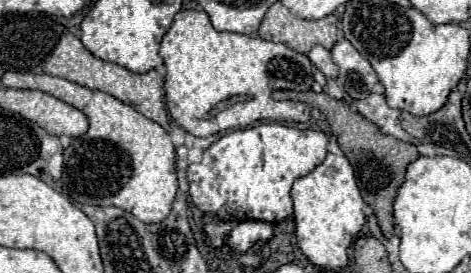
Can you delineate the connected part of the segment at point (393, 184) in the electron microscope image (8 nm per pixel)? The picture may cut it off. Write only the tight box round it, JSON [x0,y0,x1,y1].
[273,91,419,237]

